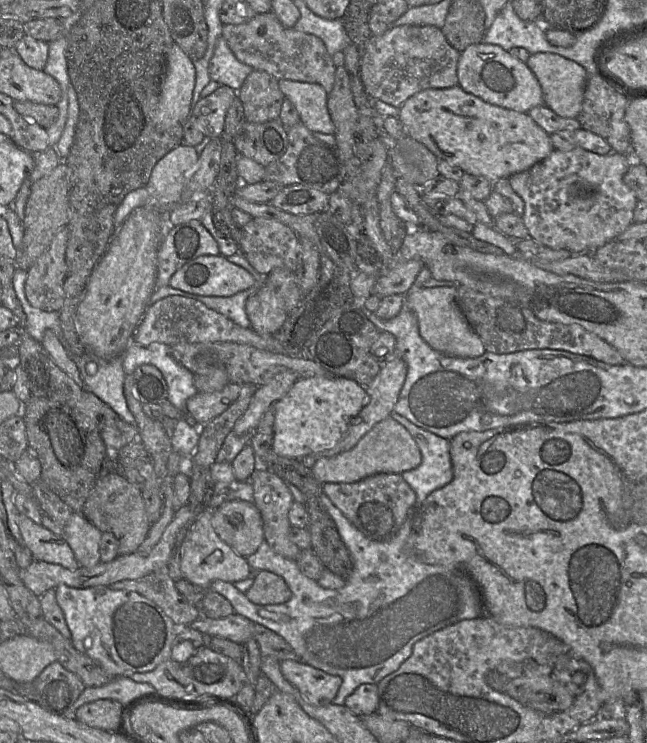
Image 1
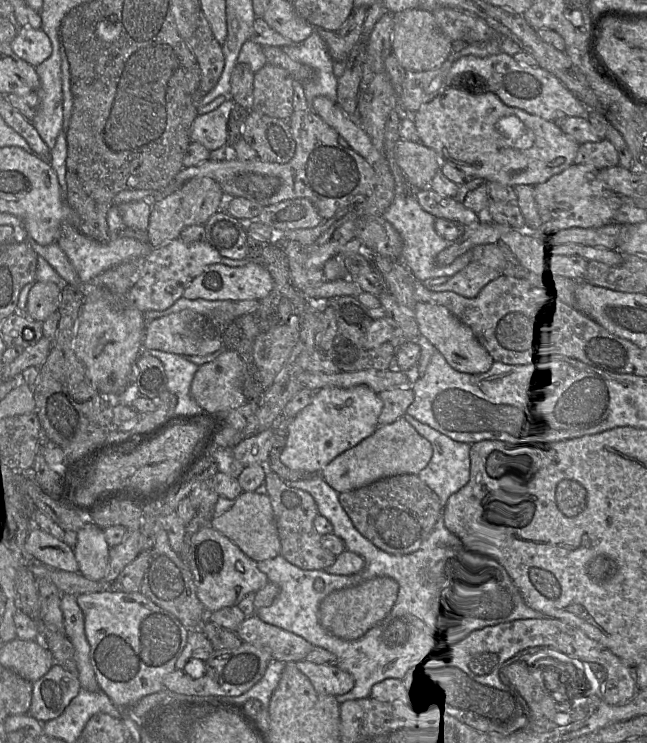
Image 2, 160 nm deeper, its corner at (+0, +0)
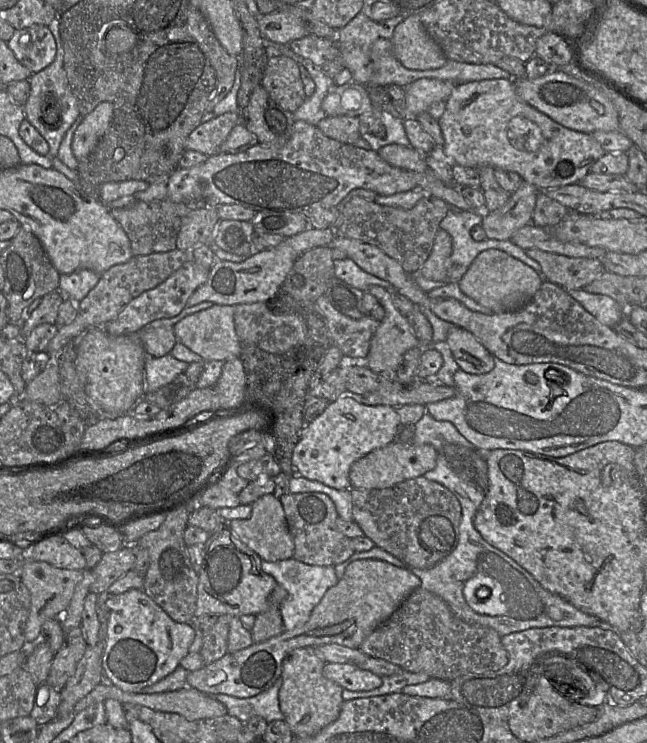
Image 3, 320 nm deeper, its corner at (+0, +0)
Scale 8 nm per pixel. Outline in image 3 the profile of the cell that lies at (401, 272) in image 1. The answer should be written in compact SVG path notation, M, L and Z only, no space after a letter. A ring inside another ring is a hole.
M523 180L504 206L483 217L481 226L487 238L509 240L518 229L529 225L540 191Z

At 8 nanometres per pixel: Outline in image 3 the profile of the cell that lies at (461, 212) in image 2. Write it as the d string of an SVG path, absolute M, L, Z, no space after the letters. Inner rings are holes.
M433 196L423 197L407 210L354 197L346 205L345 217L335 229L335 234L374 245L395 259L407 273L419 274L421 266L431 254L440 223L449 210L449 204Z

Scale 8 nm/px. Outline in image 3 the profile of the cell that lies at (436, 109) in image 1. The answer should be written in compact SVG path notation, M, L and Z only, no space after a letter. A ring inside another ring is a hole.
M513 78L474 81L456 86L450 97L446 100L445 112L438 120L438 123L444 137L444 144L442 146L443 152L453 163L475 169L491 166L494 169L502 168L507 171L513 171L518 173L524 181L535 185L540 190L547 190L548 188L557 188L569 184L579 183L590 172L592 165L606 153L599 142L591 134L566 128L552 120L546 114L526 103L516 93Z

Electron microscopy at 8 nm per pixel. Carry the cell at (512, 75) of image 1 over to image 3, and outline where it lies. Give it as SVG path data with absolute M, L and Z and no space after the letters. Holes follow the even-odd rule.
M558 68L539 78L513 78L513 82L516 93L526 103L566 128L588 134L595 131L618 131L618 113L608 97L592 84Z

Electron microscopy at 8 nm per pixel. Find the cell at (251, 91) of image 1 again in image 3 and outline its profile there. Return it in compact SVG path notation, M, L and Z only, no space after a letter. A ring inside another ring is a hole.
M284 55L269 58L261 86L276 103L291 113L307 99L300 64Z

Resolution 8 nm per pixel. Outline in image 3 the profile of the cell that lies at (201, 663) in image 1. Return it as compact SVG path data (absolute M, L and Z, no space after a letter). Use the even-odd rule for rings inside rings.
M377 559L356 560L348 565L338 583L325 592L307 622L265 642L253 643L235 653L228 652L219 660L189 672L187 686L208 695L256 696L272 687L281 677L283 660L294 649L322 644L359 648L365 638L387 620L420 584L420 579L410 569Z

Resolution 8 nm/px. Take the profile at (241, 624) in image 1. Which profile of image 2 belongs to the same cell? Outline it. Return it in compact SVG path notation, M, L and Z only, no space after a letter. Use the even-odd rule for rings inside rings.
M256 615L246 617L235 633L242 642L268 651L272 660L281 662L303 661L315 647L304 638L268 624Z

